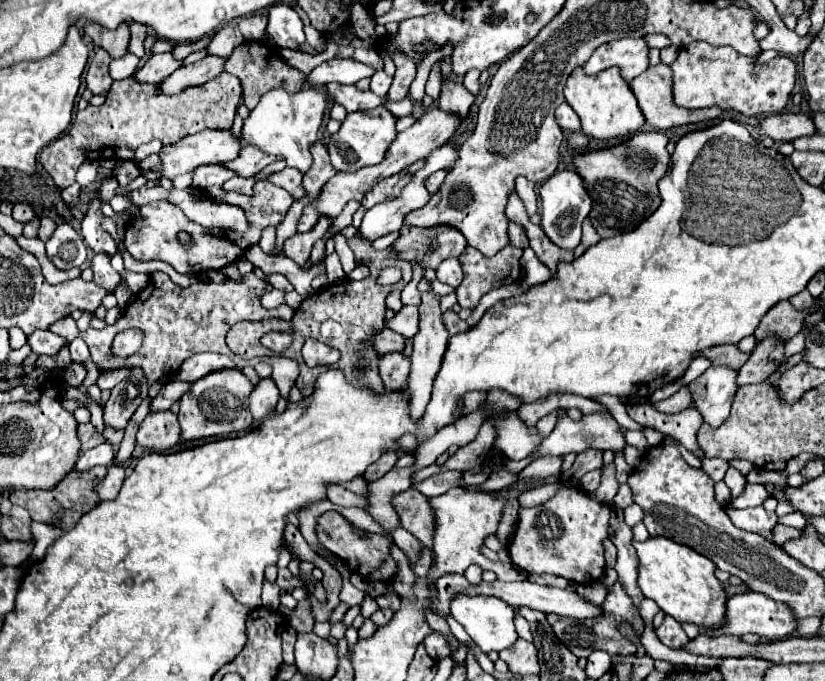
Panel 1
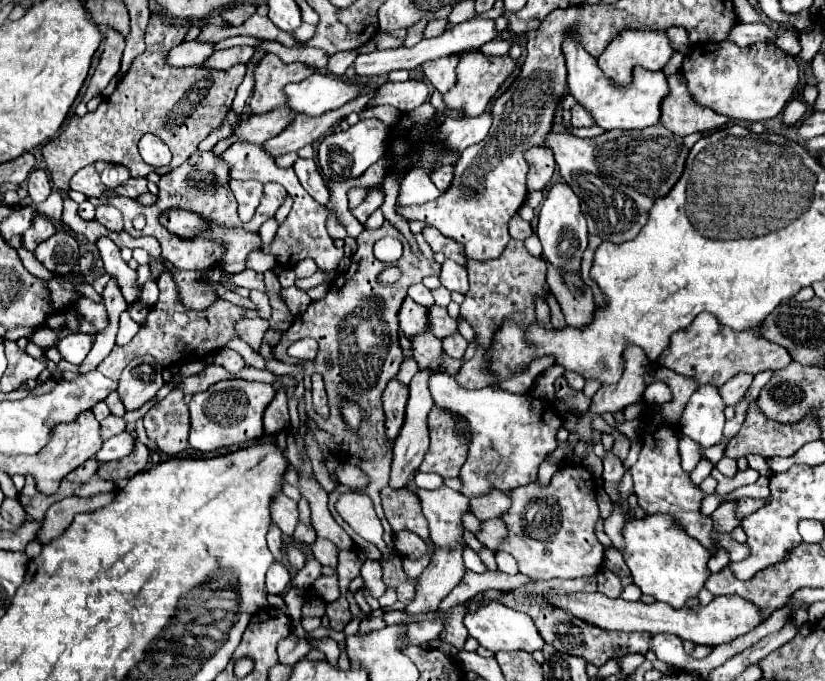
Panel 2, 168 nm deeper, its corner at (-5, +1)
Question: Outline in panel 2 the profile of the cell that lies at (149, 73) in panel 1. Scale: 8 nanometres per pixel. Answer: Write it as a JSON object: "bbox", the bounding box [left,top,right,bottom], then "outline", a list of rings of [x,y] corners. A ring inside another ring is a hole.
{"bbox":[167,38,215,66],"outline":[[[195,38],[191,42],[175,46],[167,60],[171,66],[193,66],[205,62],[213,52],[215,52],[215,42],[201,42]]]}

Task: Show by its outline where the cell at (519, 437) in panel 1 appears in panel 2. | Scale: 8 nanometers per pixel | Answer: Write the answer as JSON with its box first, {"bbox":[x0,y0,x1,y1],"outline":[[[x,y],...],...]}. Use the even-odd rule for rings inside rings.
{"bbox":[429,372,563,498],"outline":[[[447,372],[429,380],[431,398],[437,406],[453,410],[469,420],[472,438],[469,456],[461,468],[461,494],[465,498],[481,496],[491,490],[513,490],[537,480],[539,464],[557,450],[557,432],[563,426],[561,414],[541,398],[529,394],[511,394],[497,388],[463,390]]]}

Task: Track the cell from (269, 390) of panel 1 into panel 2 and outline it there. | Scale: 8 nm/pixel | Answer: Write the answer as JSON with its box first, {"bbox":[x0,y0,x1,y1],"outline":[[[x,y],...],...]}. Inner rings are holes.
{"bbox":[263,390,289,436],"outline":[[[277,390],[275,400],[265,410],[263,424],[265,424],[265,434],[269,434],[269,436],[277,436],[285,426],[289,426],[289,410],[287,410],[285,390]]]}

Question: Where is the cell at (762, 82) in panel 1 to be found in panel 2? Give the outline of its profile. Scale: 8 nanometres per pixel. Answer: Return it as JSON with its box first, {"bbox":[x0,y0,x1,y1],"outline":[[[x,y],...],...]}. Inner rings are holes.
{"bbox":[683,42,799,122],"outline":[[[709,42],[709,52],[693,48],[689,56],[683,60],[683,76],[687,78],[689,92],[693,94],[695,102],[715,110],[717,114],[729,116],[733,120],[747,120],[747,122],[763,122],[775,118],[791,100],[791,94],[799,80],[799,66],[793,56],[787,52],[781,54],[781,48],[773,42],[757,42],[749,48],[739,48],[731,42]]]}

